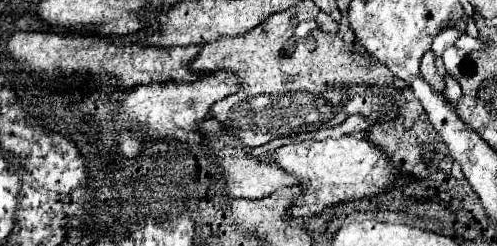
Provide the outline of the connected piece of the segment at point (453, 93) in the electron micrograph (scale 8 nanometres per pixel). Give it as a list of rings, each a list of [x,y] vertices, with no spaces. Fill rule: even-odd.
[[[443,74],[443,78],[445,78],[445,90],[443,90],[443,94],[445,94],[447,102],[451,104],[451,108],[455,108],[457,102],[459,102],[459,98],[461,98],[461,88],[459,88],[459,84],[457,84],[453,78],[449,78],[447,74]]]

